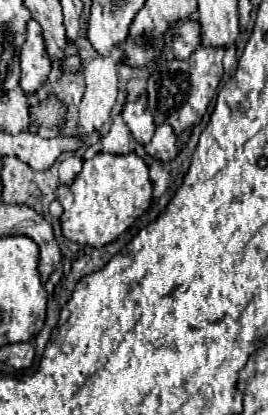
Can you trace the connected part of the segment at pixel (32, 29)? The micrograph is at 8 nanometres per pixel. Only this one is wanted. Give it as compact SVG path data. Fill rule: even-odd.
M30 20L26 24L26 42L20 52L20 70L20 86L24 94L34 94L40 90L52 70L50 56L46 56L42 28L36 20Z

